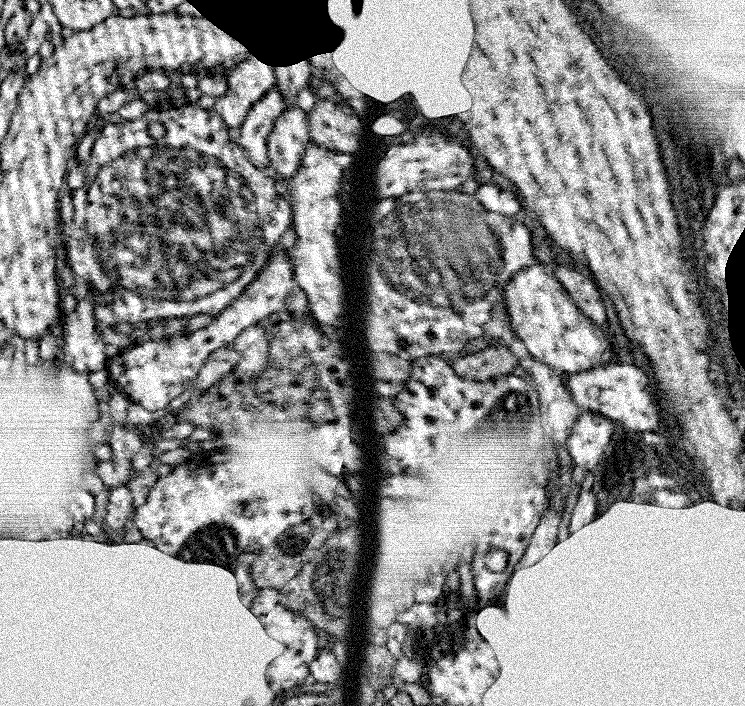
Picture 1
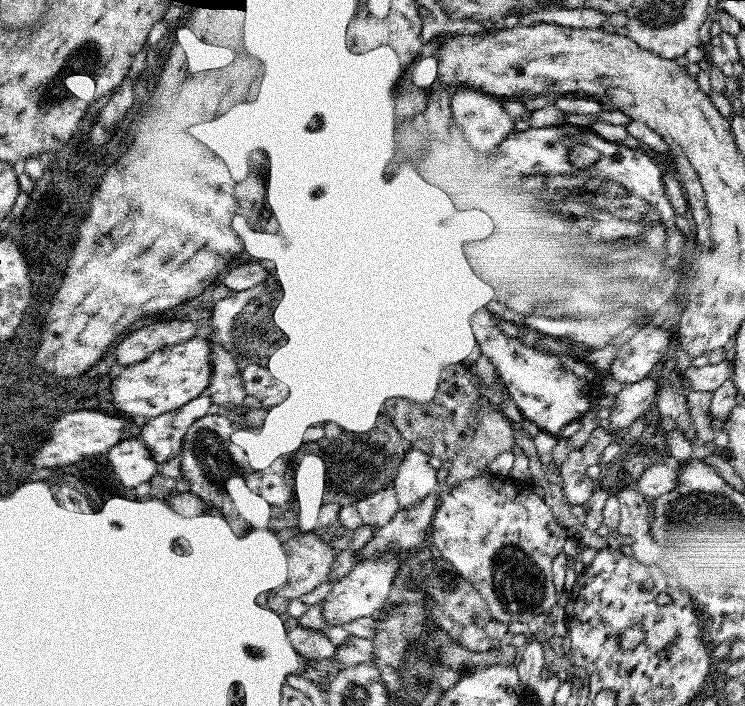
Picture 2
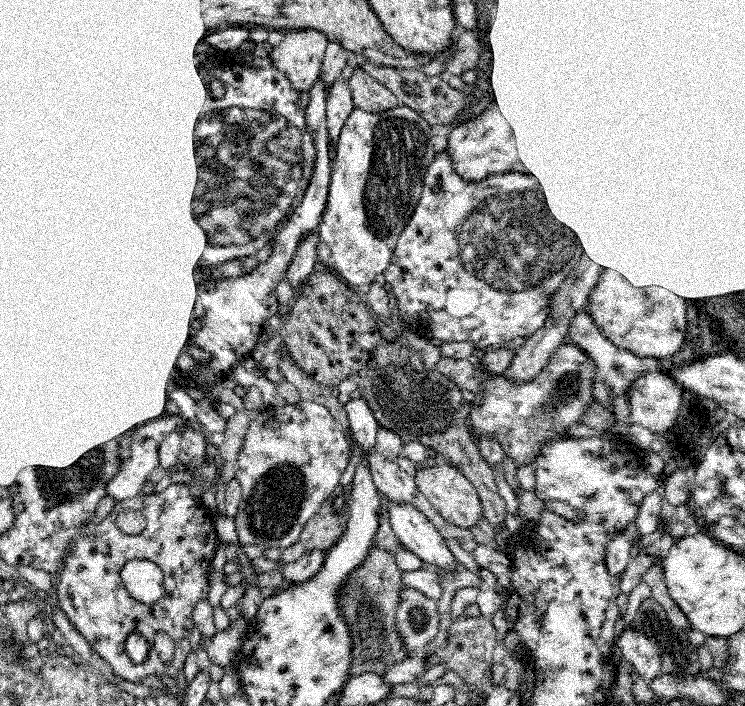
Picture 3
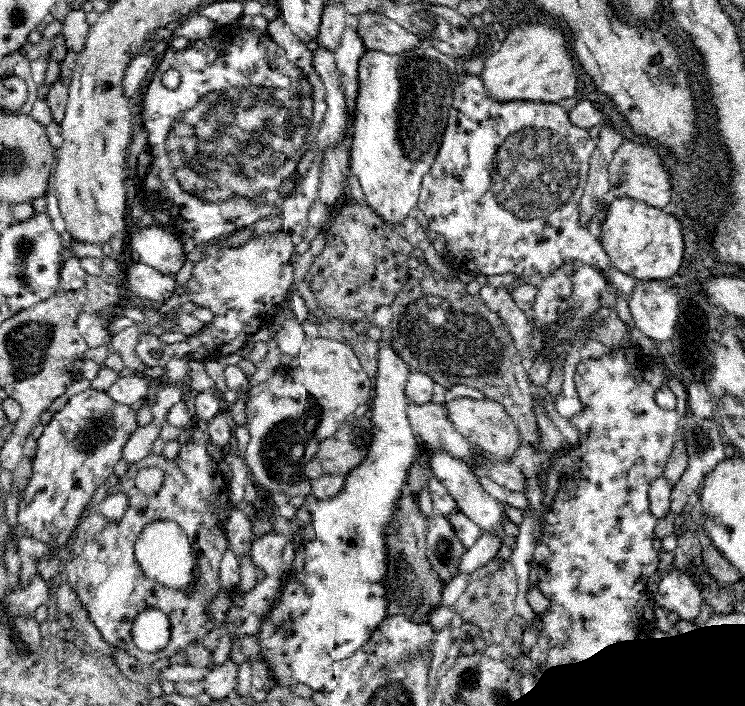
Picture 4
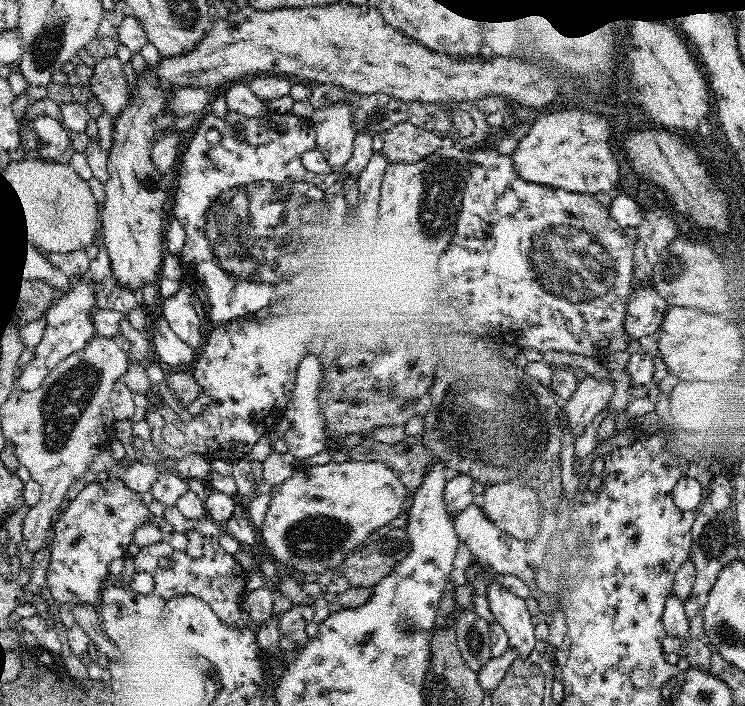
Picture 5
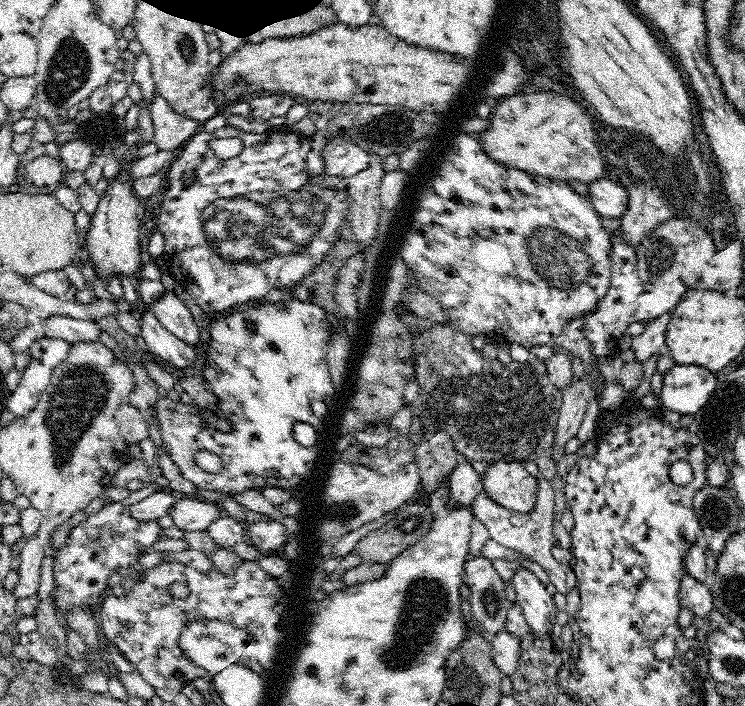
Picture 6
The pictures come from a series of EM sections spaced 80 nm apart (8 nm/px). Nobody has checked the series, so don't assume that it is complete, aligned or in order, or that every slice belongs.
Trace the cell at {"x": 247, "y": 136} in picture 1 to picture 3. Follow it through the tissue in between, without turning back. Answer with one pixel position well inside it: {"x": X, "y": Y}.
{"x": 221, "y": 319}

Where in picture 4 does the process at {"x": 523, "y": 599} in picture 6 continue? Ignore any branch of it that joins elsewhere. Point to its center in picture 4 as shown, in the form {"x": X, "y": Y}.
{"x": 458, "y": 477}

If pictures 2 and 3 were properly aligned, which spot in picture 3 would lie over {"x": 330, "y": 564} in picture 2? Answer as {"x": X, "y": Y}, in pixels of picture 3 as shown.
{"x": 428, "y": 497}

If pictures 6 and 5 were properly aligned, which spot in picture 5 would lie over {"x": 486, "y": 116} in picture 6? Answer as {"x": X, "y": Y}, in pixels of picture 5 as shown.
{"x": 530, "y": 131}

